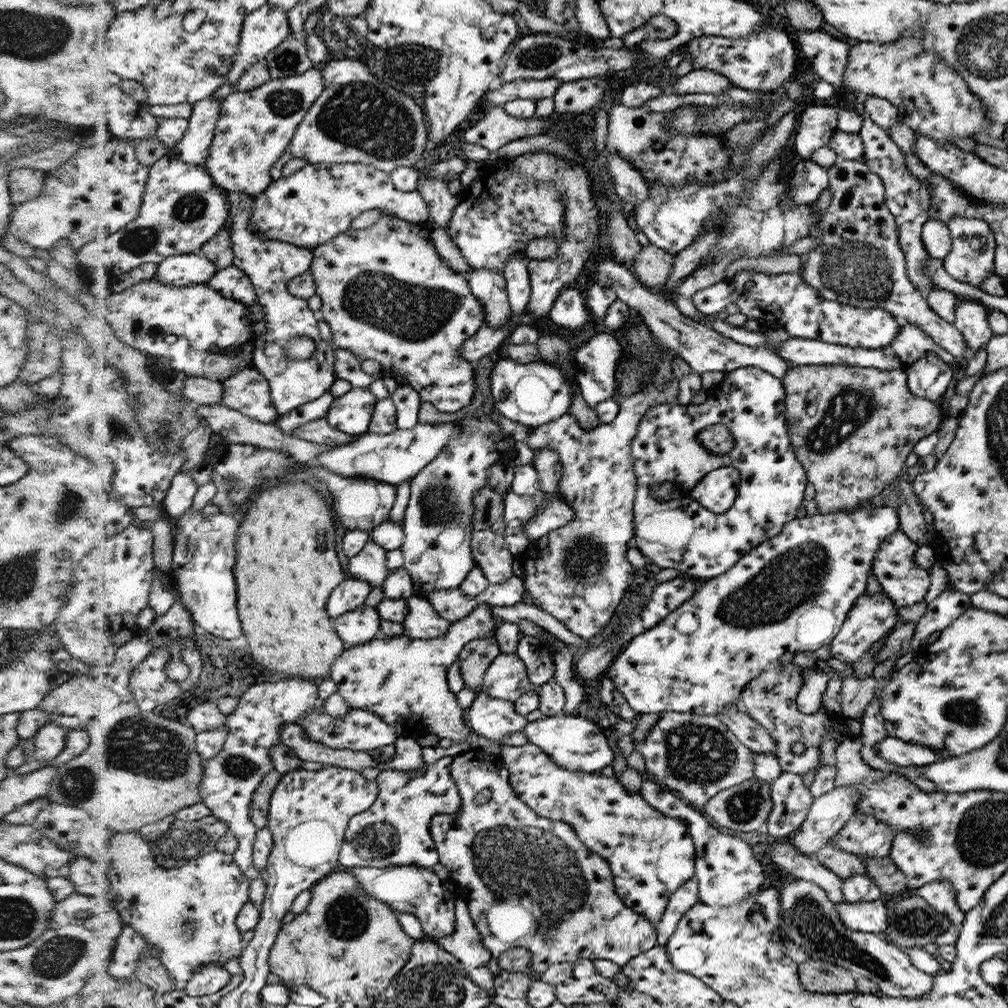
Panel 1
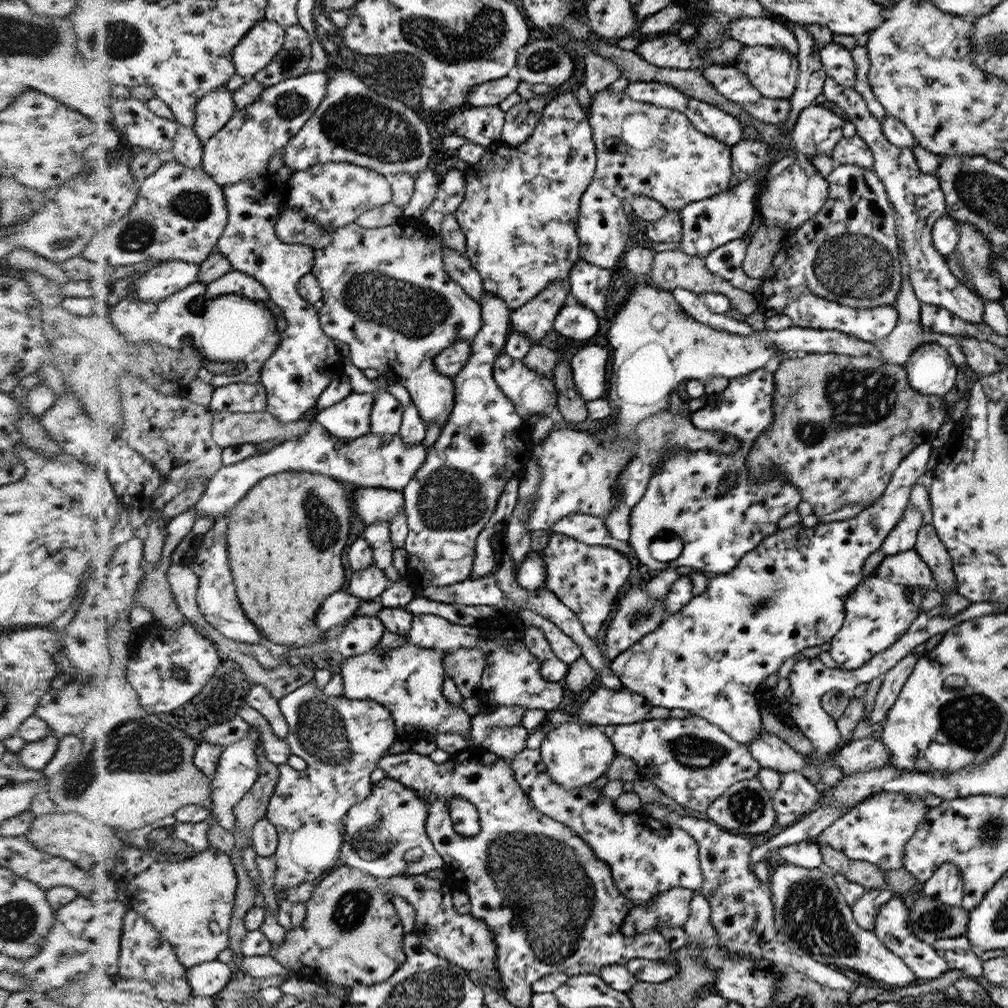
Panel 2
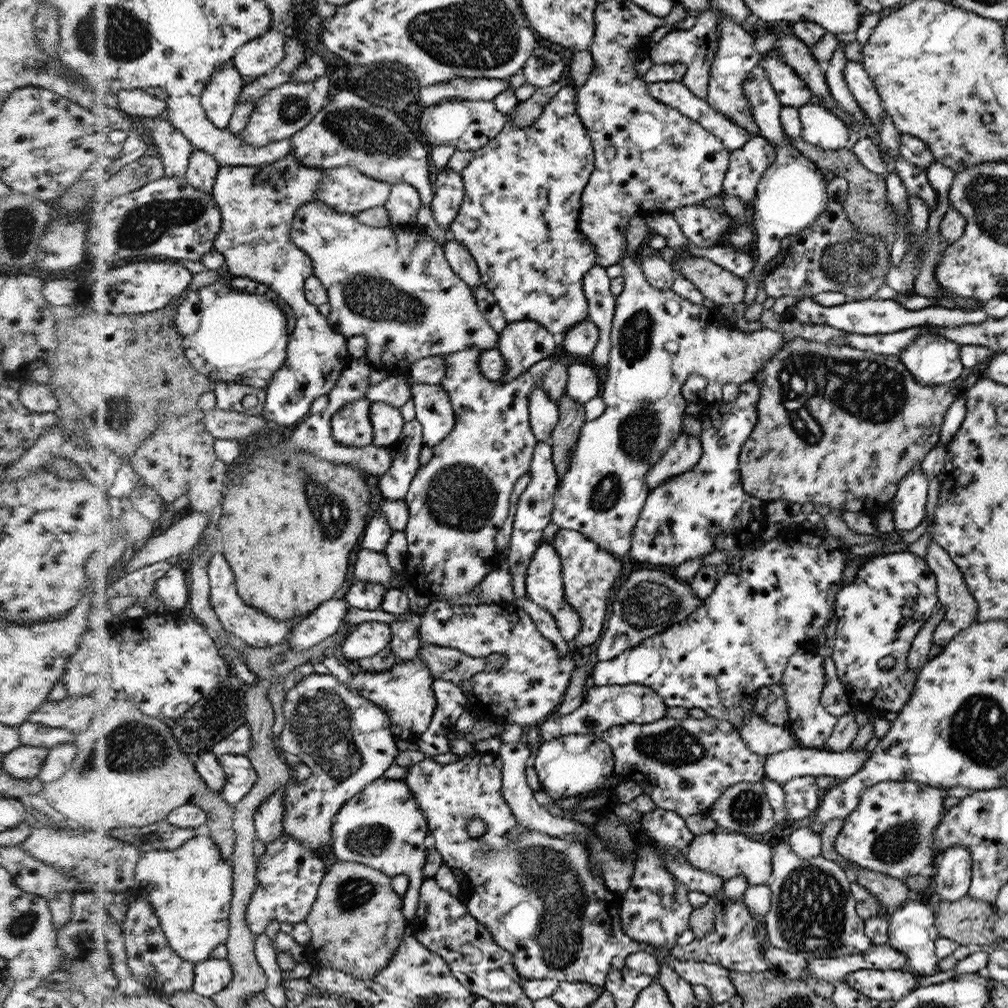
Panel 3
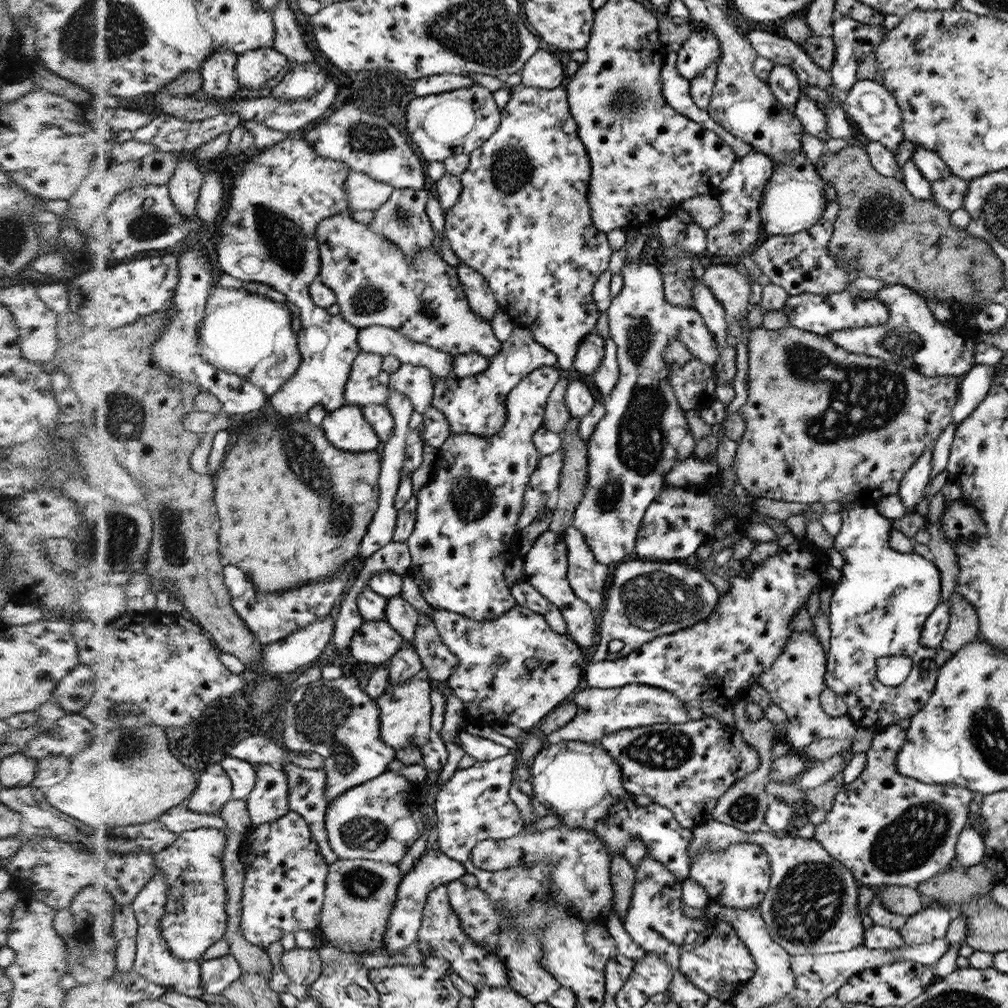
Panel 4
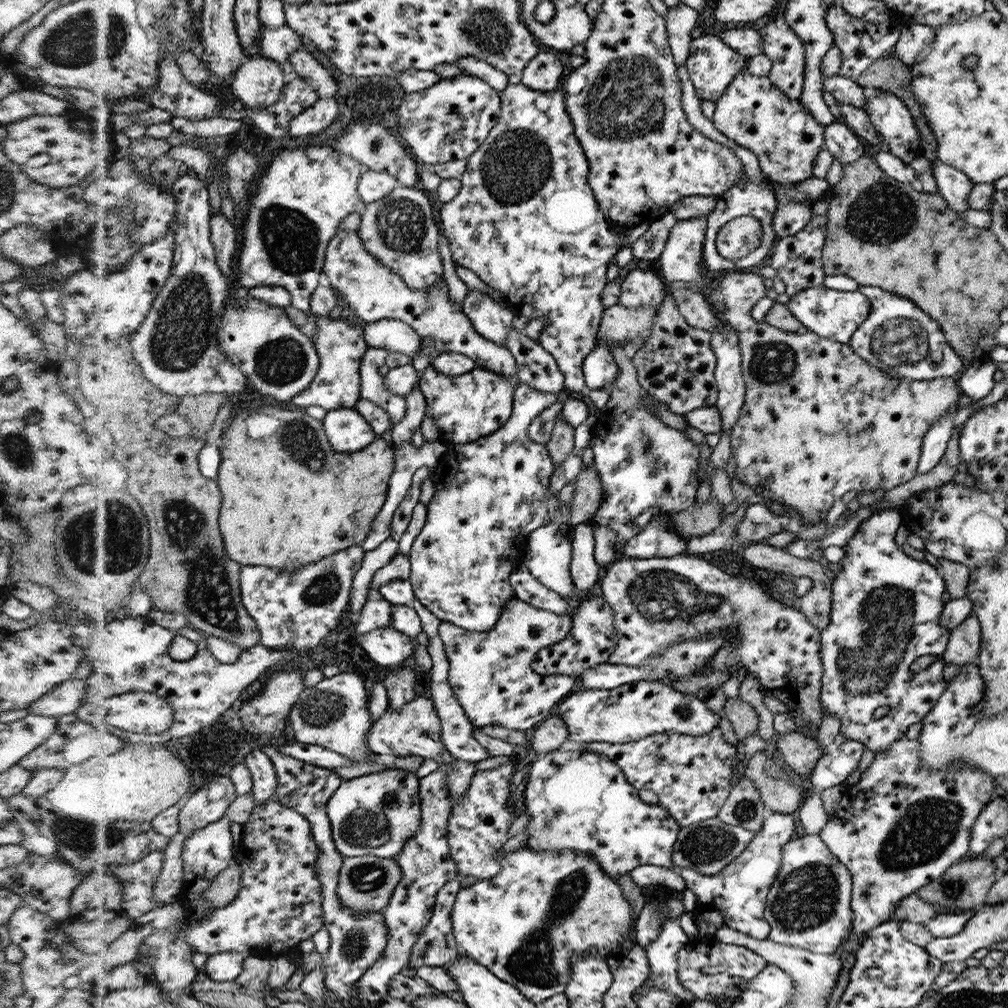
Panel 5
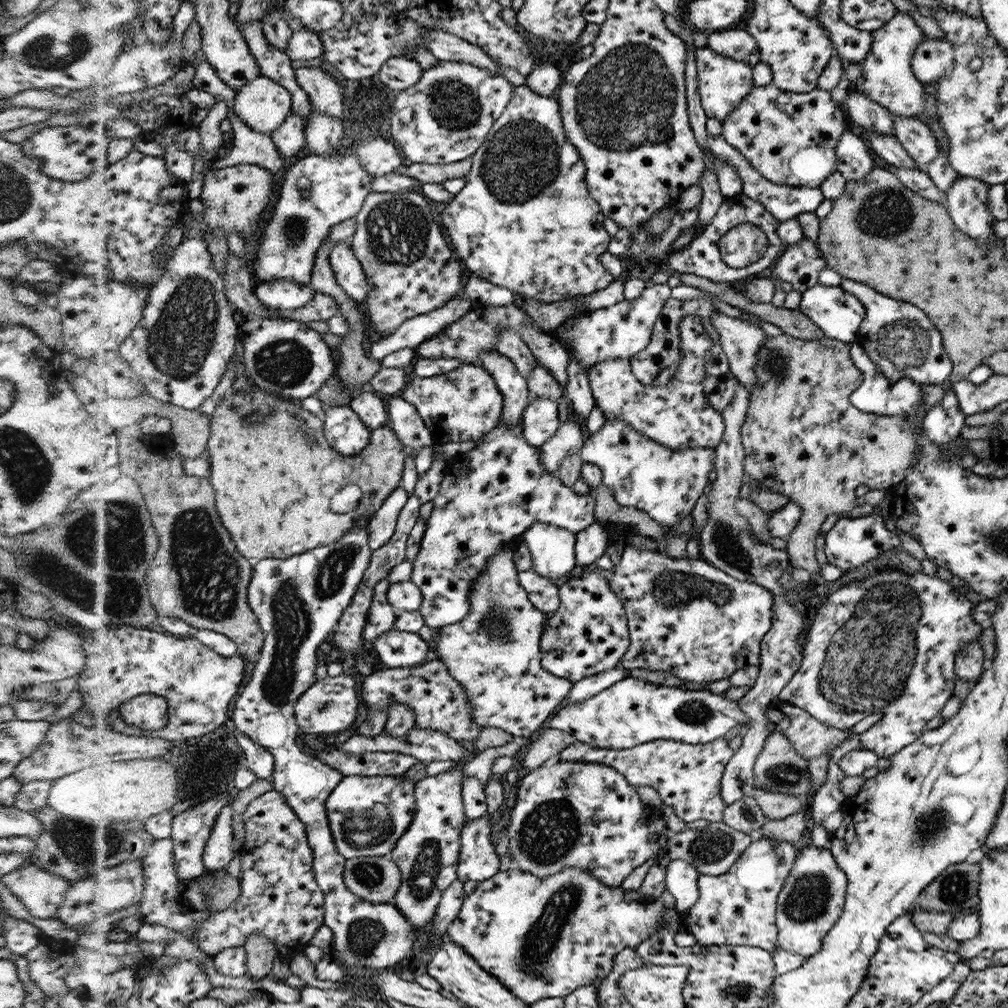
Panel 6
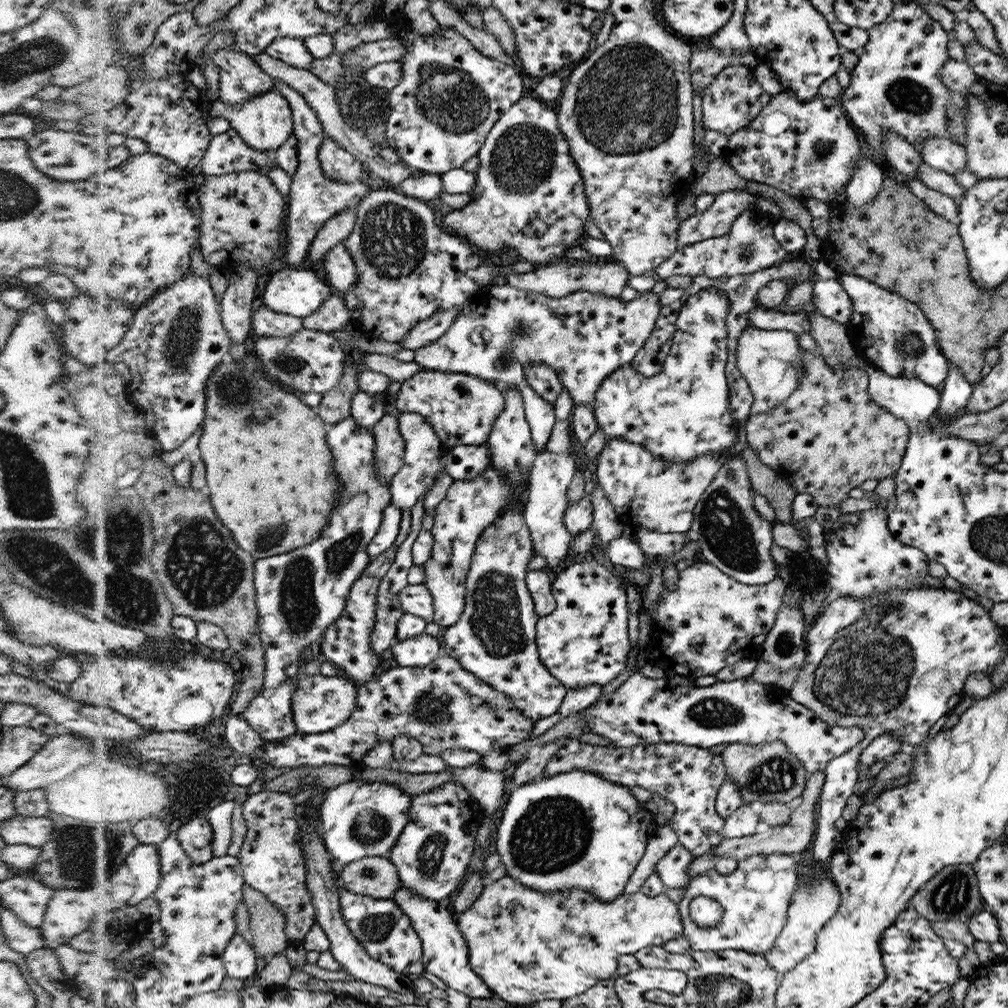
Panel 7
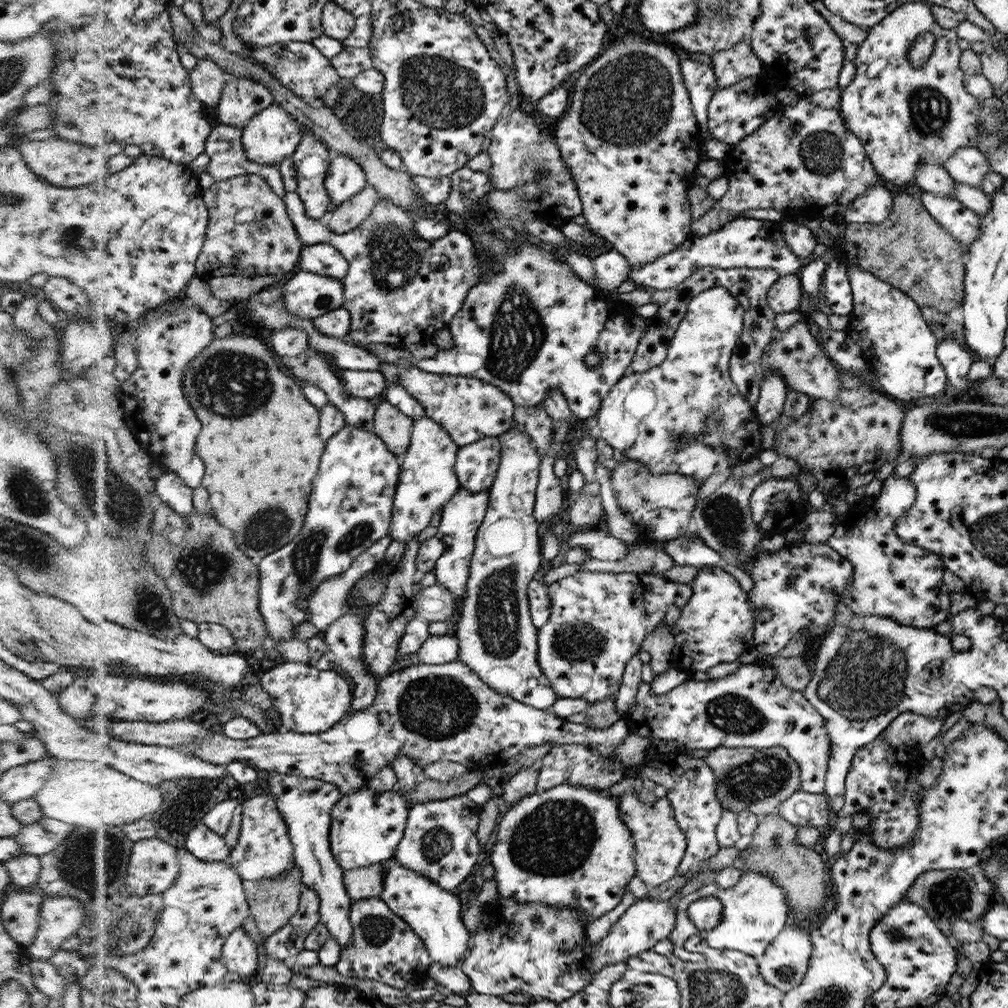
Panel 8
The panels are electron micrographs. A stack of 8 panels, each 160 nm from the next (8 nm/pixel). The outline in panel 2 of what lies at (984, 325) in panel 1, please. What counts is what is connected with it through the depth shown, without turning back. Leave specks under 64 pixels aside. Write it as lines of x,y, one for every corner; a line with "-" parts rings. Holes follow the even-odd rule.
827,76
823,94
826,100
834,102
846,112
849,121
855,126
855,134
867,143
874,154
875,166
872,171
882,179
896,205
897,216
900,218
902,250
907,258
909,279
918,300
949,310
964,322
984,323
984,298
949,271
944,255
933,245
933,226
946,213
945,196
936,175
920,170
912,149
900,148
888,142
882,132
881,122
868,110
865,100
858,92
840,86
831,76

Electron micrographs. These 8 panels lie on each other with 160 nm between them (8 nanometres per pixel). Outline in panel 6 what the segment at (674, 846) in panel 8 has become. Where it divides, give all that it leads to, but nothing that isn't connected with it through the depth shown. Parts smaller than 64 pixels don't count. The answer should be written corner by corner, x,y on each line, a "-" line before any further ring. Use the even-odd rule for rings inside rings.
669,862
665,888
675,896
678,913
685,912
699,900
699,872
688,862

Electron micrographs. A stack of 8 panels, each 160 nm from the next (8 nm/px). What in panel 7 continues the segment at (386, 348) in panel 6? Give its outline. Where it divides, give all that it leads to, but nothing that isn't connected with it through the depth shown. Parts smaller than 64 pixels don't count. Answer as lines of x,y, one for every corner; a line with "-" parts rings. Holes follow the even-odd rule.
463,306
439,310
431,318
416,324
416,327
410,331
408,338
398,342
398,344
402,348
412,351
421,347
428,347
430,342
438,340
438,338
441,338
446,333
446,330
452,326
454,320
458,318
458,313
462,312
462,310

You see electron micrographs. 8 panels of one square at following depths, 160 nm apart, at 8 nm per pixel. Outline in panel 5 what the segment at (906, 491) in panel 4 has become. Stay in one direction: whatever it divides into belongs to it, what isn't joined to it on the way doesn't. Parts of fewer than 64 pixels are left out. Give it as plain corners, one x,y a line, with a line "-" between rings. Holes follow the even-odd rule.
956,412
946,413
940,417
923,438
922,458
920,458
917,474
926,474
933,469
946,452
946,444
952,436
953,416

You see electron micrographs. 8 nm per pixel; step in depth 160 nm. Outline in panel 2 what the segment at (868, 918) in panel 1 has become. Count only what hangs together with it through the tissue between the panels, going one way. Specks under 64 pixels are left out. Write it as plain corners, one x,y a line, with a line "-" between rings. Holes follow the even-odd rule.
897,895
891,898
880,909
875,920
875,929
872,932
882,942
886,949
898,955
905,963
914,971
916,978
919,980
929,981
933,978
938,978
947,972
950,968
944,957
939,956
936,949
926,942
920,942
909,929
909,912
911,910
904,903
904,899

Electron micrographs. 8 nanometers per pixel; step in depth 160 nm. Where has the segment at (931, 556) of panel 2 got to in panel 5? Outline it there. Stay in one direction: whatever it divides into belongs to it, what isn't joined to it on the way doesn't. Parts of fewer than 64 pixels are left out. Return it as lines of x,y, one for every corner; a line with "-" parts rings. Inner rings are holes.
974,614
966,617
951,631
951,638
947,645
947,652
944,658
948,664
962,666
976,662
981,647
981,626

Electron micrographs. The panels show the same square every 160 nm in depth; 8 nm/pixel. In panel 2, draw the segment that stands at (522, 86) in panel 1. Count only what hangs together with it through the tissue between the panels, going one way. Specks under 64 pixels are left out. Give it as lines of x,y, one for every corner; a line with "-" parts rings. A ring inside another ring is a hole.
513,76
483,82
467,92
465,102
472,107
498,106
506,97
516,93
519,83
518,77

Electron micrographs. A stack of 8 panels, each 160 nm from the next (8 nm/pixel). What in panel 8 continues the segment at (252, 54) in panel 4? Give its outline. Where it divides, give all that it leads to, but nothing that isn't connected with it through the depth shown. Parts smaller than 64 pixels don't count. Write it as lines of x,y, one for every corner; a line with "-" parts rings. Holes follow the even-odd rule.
275,103
264,112
257,114
250,121
250,125
244,129
244,144
250,160
279,167
287,158
294,157
298,152
303,141
300,127
300,122
279,103

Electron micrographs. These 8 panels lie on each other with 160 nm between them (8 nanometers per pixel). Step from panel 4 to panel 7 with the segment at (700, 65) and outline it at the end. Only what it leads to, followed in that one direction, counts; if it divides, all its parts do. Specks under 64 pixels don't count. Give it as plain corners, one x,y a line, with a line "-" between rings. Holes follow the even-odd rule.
730,64
721,70
702,96
704,129
722,132
726,137
746,129
763,111
763,106
771,101
771,94
755,78
754,69
740,64

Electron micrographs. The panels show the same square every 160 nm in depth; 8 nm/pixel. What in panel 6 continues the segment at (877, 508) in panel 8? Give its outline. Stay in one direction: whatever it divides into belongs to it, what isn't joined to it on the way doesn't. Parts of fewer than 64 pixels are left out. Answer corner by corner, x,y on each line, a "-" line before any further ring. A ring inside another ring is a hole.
873,512
869,516
858,518
849,518
842,515
831,530
825,534
823,549
828,563
843,570
843,572
848,572
866,564
866,562
870,562
870,560
876,560
879,554
882,556
882,554
886,554
892,549
900,548
900,546
900,537
886,527
885,519
880,513

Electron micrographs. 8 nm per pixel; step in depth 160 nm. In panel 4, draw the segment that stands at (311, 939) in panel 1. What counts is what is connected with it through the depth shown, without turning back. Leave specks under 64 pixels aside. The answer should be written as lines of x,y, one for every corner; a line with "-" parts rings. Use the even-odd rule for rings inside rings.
365,858
340,859
331,866
323,920
318,932
331,946
349,952
377,953
386,948
387,922
398,900
400,870
394,864
374,862

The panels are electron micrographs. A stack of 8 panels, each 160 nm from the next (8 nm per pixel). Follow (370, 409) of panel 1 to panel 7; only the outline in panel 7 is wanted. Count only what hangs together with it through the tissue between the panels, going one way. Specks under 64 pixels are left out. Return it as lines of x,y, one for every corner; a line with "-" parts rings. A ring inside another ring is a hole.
349,416
340,424
330,426
328,440
336,459
336,473
339,480
343,482
343,489
331,514
331,525
328,525
325,531
309,545
257,561
256,586
259,590
257,602
262,614
263,643
267,647
267,677
262,694
244,712
244,717
256,730
260,731
266,741
270,742
283,741
299,733
293,704
297,689
295,682
304,668
302,663
306,658
304,654
308,648
311,648
311,644
323,640
328,627
344,614
347,607
347,594
354,588
363,570
371,564
371,557
367,553
368,545
379,532
384,512
391,505
389,486
379,479
374,468
376,451
374,432
368,427
360,426
354,418

